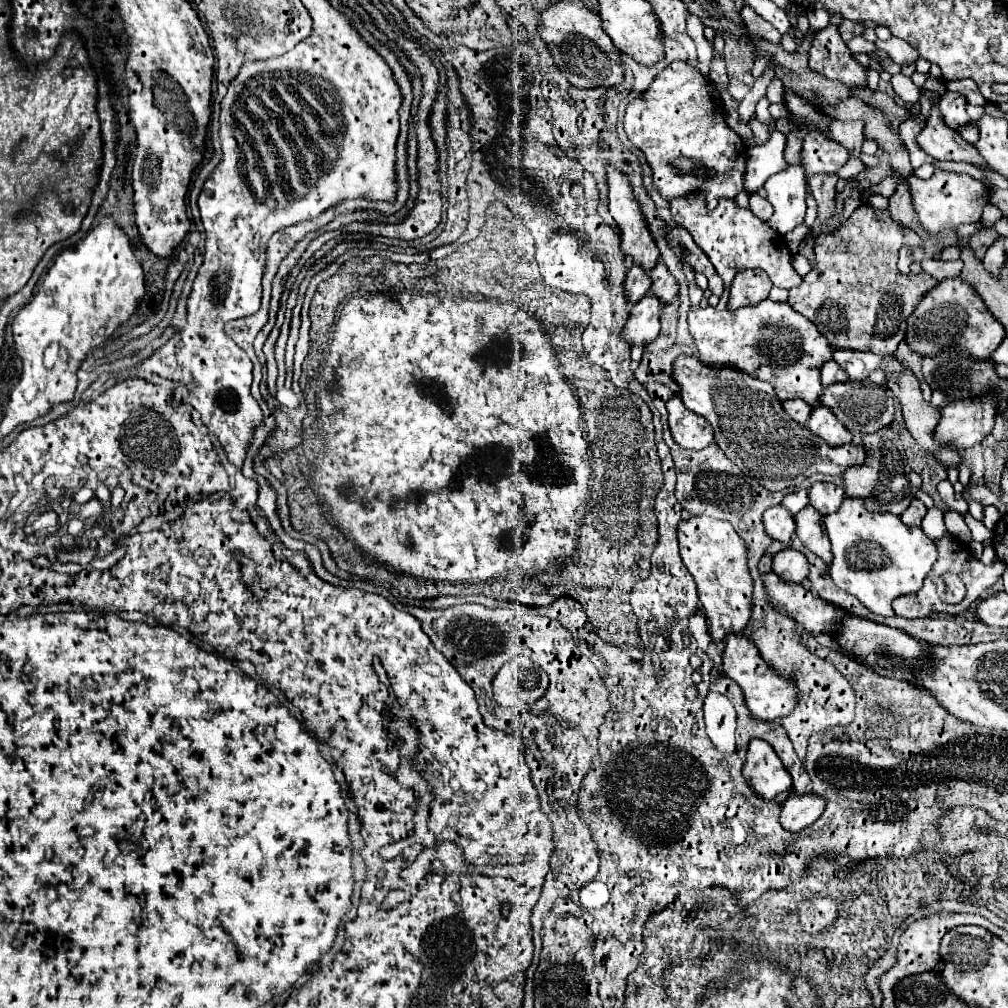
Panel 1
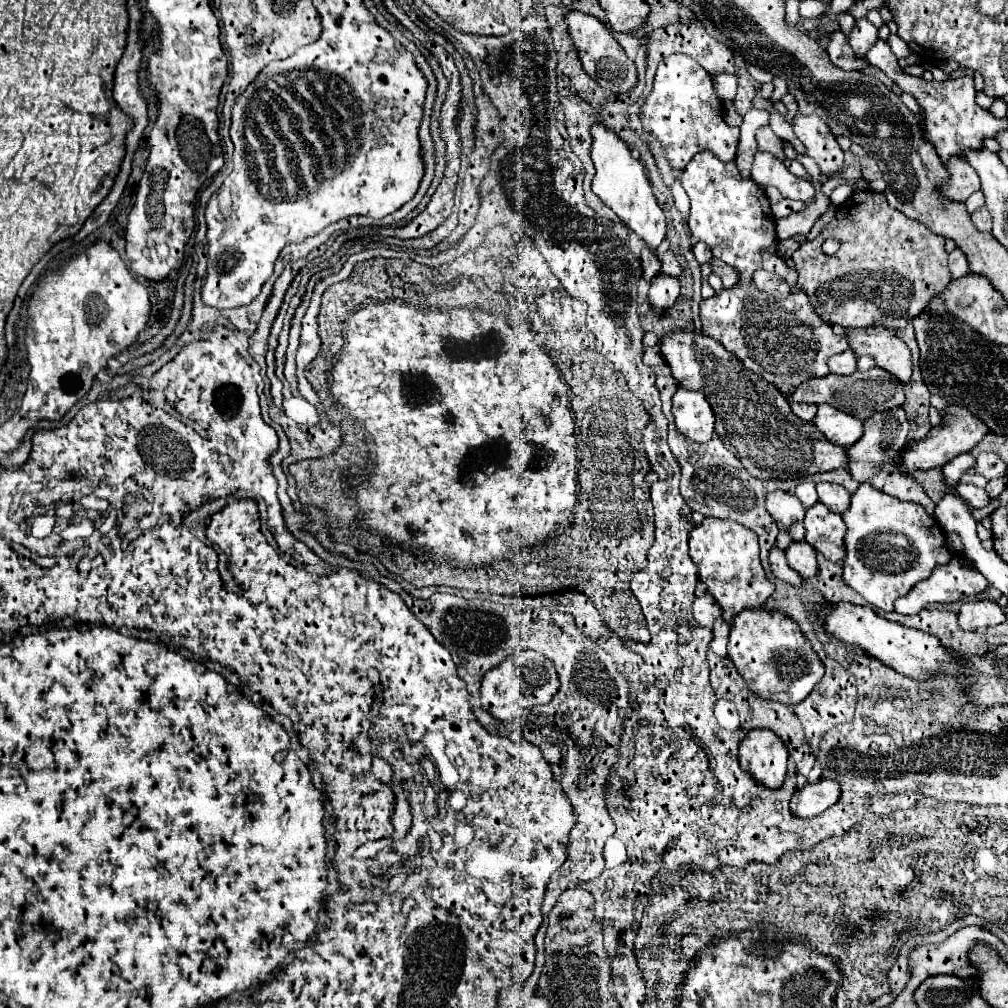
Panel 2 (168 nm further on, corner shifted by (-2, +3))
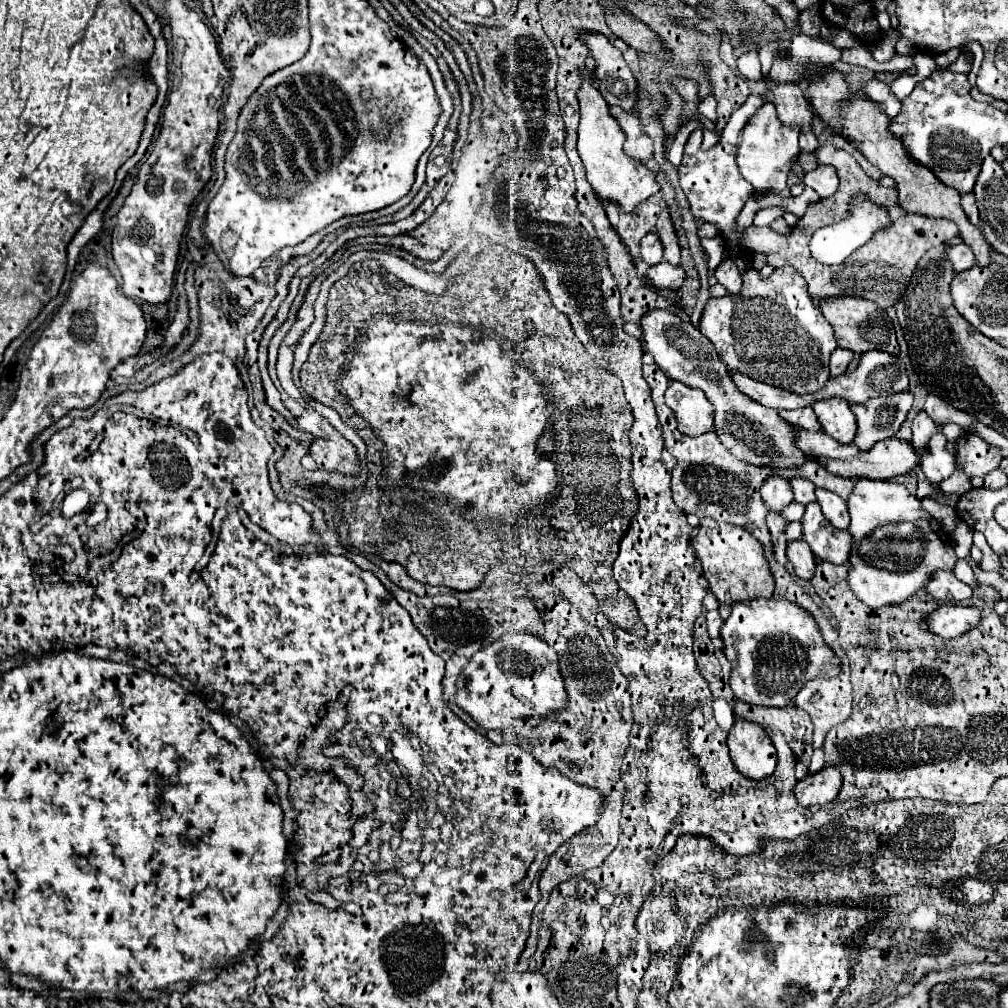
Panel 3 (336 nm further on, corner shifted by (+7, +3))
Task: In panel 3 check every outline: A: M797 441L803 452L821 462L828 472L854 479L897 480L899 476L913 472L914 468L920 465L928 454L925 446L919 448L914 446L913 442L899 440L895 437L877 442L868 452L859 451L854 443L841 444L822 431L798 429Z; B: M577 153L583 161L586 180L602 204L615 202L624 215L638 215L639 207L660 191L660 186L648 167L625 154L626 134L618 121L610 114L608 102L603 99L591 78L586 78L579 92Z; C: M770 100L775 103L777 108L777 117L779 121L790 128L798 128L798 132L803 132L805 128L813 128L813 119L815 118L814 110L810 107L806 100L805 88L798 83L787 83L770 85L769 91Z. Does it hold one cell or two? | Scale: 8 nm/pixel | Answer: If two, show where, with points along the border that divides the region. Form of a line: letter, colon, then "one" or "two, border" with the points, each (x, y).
A: one
B: one
C: one

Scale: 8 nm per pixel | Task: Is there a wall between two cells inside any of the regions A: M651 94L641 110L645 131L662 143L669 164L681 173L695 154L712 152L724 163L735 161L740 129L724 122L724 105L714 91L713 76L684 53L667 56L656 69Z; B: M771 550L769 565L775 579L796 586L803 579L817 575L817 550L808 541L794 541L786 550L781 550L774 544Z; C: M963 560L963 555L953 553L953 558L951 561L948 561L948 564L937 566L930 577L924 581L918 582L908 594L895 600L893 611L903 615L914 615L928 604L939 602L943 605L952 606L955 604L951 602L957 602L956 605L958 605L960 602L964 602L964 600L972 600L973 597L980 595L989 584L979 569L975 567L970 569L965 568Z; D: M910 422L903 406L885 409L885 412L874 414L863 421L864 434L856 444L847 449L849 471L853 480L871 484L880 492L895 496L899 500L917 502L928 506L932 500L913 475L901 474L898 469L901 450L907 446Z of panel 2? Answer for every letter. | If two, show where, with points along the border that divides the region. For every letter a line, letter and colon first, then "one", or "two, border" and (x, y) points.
A: one
B: two, border (785, 550), (784, 554), (787, 563), (803, 578)
C: one
D: one

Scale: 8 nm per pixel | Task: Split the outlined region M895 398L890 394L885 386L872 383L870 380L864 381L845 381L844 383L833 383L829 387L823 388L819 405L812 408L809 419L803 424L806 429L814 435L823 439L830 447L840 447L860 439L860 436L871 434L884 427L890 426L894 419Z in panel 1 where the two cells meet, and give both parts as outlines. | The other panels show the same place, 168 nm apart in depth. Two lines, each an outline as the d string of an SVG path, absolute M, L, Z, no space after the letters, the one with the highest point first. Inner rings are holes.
M870 380L845 381L844 383L833 383L823 388L819 404L828 407L836 418L849 429L854 439L871 434L884 427L890 426L894 419L895 398L885 386L872 383Z
M822 404L812 408L809 419L803 424L814 435L823 439L830 447L840 447L855 441L853 434L836 418L832 411Z

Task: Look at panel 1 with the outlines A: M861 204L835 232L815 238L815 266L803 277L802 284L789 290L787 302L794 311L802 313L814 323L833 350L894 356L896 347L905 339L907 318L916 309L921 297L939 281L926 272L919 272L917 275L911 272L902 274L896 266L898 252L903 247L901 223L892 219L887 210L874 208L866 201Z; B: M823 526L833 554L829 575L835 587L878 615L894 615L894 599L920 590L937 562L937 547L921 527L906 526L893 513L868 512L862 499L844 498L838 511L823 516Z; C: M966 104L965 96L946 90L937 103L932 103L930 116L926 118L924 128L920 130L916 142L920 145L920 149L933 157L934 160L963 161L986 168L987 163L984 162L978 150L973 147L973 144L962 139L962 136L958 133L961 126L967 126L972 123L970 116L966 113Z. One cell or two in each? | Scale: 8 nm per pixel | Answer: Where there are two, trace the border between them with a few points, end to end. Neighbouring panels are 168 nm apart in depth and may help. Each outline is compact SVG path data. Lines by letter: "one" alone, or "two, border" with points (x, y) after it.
A: one
B: one
C: two, border (937, 102), (942, 120), (948, 126), (957, 130)

